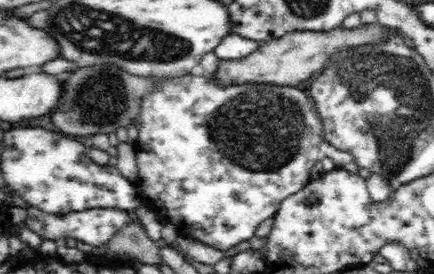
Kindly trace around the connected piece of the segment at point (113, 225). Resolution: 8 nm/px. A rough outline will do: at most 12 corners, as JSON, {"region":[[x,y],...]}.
{"region":[[27,207],[24,223],[47,240],[103,246],[131,223],[121,209],[52,215]]}

